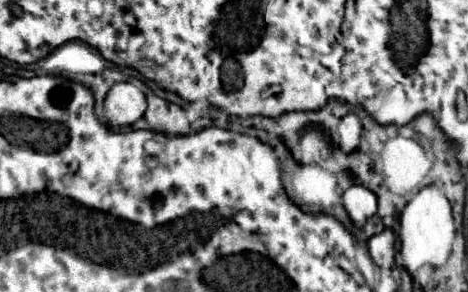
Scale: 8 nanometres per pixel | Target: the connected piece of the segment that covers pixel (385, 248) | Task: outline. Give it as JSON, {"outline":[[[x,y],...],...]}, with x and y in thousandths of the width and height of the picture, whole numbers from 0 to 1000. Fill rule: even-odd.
{"outline":[[[823,784],[818,805],[797,805],[784,818],[784,853],[788,853],[788,873],[793,887],[810,908],[810,914],[823,914],[823,921],[835,921],[840,901],[844,901],[844,860],[840,860],[840,791],[835,784]]]}

